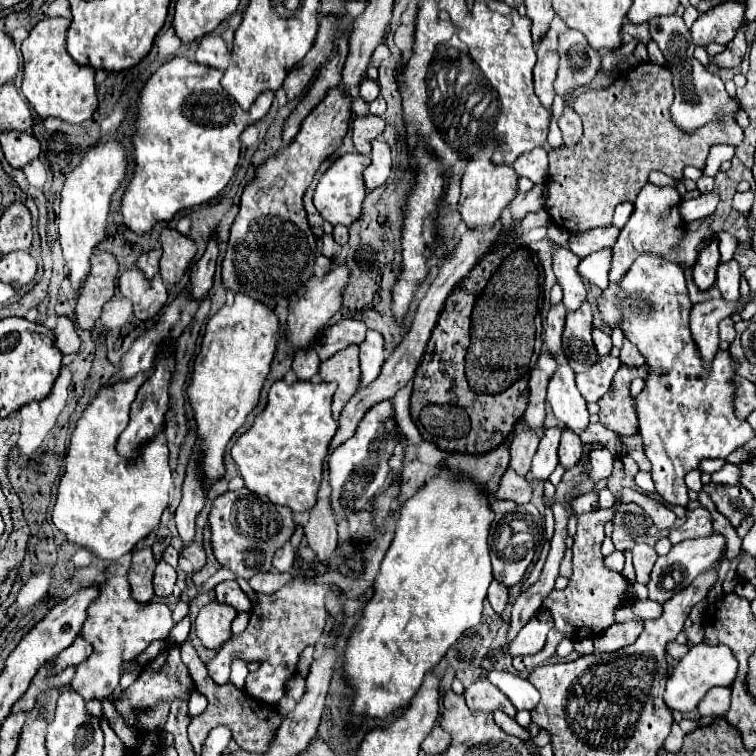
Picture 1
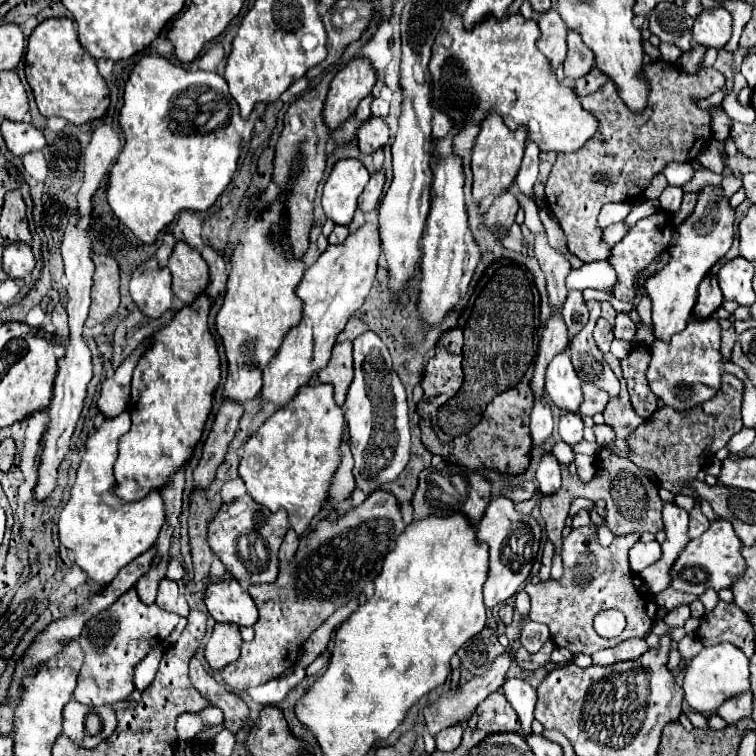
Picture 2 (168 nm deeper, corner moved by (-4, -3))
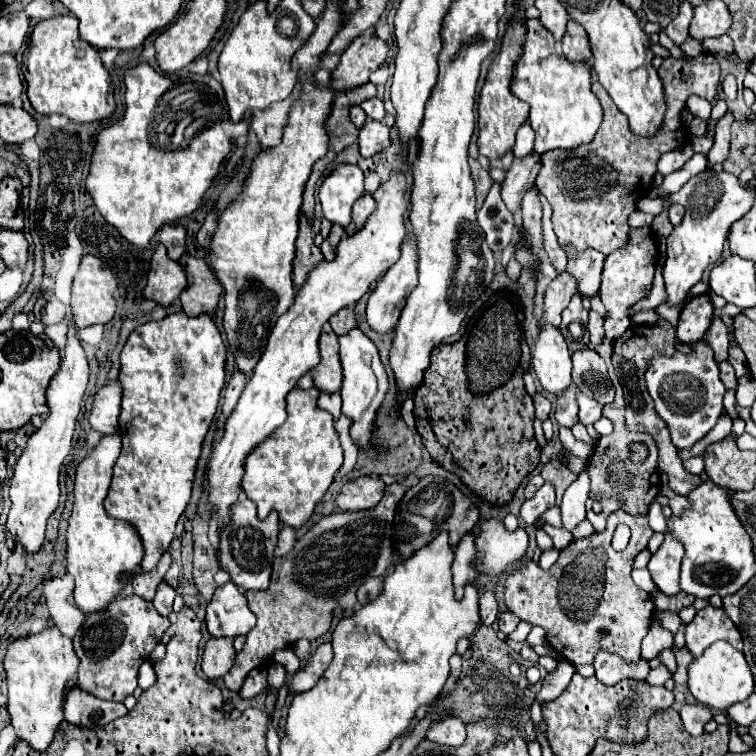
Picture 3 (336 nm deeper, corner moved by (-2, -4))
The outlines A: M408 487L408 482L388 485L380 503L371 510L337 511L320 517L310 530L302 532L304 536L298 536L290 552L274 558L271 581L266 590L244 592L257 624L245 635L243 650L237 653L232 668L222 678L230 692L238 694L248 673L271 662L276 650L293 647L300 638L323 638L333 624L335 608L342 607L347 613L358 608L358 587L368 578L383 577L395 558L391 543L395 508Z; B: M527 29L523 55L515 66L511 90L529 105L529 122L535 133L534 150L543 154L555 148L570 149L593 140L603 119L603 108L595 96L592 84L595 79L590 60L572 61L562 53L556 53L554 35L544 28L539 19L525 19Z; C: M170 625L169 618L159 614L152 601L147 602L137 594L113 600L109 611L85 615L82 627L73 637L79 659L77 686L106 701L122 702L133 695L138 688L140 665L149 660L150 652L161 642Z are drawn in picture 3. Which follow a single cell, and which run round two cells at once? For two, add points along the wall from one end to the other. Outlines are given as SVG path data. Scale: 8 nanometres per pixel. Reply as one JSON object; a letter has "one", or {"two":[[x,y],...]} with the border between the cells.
{"A":"one","B":"one","C":"one"}

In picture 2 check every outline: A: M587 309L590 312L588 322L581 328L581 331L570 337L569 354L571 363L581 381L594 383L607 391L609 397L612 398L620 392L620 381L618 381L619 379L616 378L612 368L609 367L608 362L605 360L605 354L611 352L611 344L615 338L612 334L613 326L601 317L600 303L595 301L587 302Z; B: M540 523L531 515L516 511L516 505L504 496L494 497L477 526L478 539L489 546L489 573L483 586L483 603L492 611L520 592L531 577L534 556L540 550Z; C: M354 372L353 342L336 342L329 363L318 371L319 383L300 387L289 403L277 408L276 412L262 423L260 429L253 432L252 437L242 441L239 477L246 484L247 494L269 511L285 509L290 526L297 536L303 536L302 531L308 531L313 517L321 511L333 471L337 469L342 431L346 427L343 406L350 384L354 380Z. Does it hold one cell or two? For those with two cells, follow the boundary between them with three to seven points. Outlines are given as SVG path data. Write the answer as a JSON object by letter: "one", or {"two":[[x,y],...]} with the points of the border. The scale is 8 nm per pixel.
{"A":{"two":[[600,315],[595,322],[592,336],[595,345],[604,354]]},"B":"one","C":{"two":[[319,382],[328,382],[333,387],[333,399],[342,408]]}}

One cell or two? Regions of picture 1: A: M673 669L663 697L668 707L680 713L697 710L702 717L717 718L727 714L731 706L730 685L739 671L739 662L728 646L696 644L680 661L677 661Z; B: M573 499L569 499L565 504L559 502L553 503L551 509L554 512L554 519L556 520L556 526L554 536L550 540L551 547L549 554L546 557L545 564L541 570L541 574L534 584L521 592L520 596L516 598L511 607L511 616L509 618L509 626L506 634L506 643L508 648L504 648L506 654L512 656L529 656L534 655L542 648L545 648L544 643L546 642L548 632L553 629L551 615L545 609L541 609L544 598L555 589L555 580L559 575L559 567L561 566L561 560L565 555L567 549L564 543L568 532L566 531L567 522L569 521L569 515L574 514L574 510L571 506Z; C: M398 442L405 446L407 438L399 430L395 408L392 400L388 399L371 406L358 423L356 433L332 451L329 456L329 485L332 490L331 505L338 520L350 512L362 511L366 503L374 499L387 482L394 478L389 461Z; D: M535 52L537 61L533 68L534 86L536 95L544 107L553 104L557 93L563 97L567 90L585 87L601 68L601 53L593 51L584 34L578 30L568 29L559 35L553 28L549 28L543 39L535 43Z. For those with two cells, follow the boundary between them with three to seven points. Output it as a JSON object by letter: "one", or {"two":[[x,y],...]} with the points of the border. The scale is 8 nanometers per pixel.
{"A":{"two":[[729,687],[726,685],[715,685],[697,704],[697,709]]},"B":{"two":[[540,609],[529,618],[508,644]]},"C":"one","D":{"two":[[559,35],[557,48],[558,67],[552,84],[556,93]]}}

